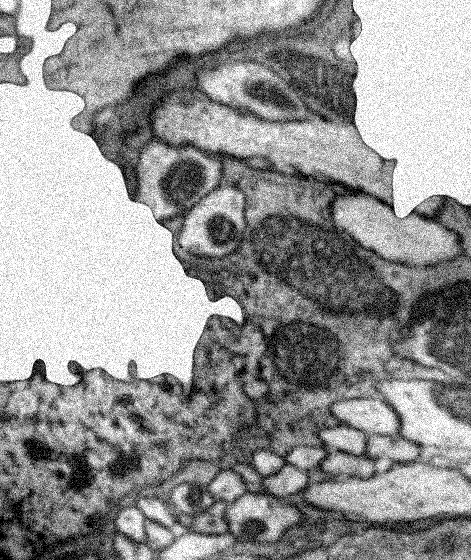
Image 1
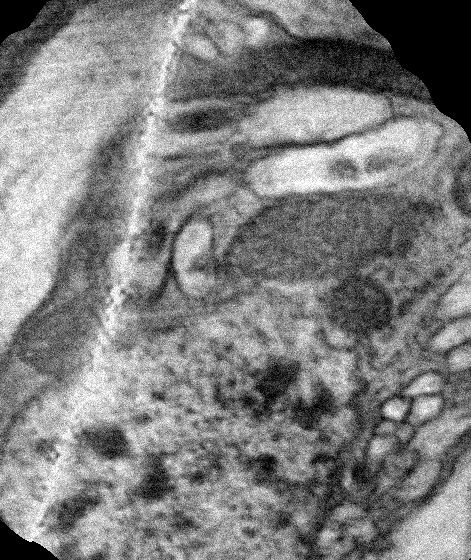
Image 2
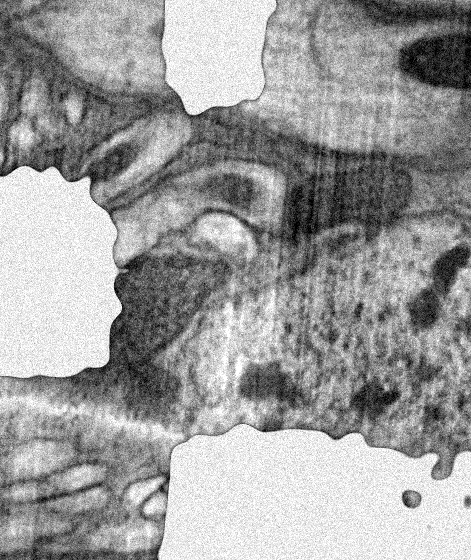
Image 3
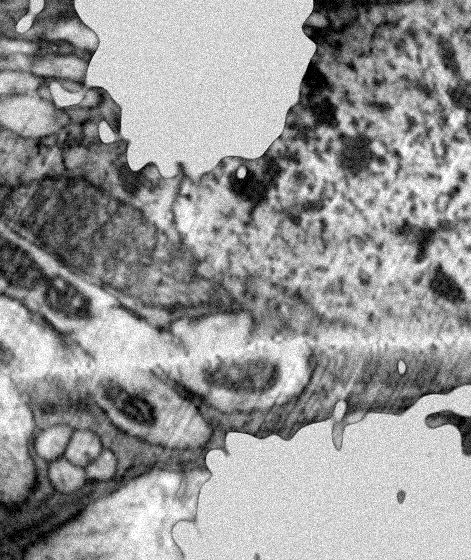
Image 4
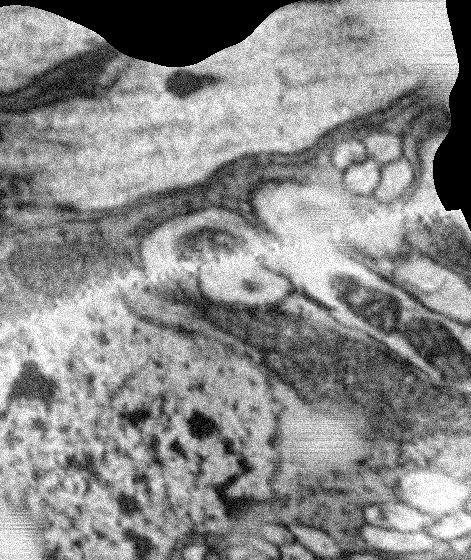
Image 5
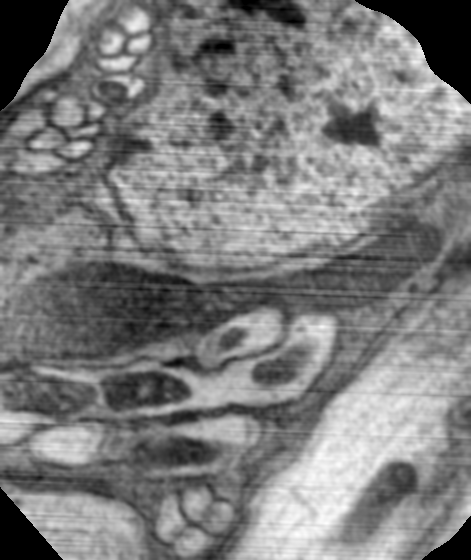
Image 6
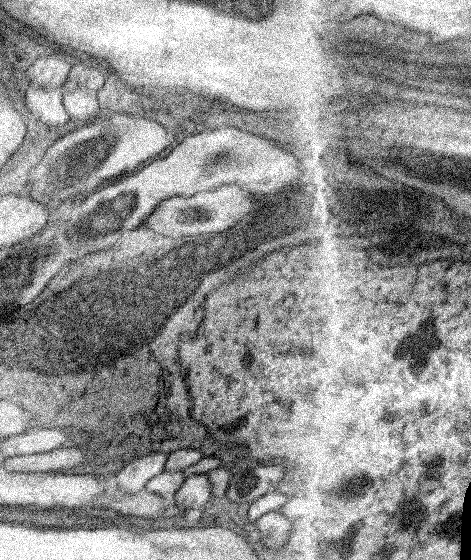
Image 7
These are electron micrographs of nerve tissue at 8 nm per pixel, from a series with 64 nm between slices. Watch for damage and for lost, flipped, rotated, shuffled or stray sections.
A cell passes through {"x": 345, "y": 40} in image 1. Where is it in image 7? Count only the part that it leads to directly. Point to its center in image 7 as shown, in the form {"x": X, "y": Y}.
{"x": 89, "y": 80}

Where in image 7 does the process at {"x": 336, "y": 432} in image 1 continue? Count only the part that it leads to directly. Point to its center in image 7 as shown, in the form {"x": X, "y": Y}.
{"x": 37, "y": 439}

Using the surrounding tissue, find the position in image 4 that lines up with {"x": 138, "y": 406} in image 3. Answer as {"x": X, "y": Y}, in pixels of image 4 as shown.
{"x": 124, "y": 172}

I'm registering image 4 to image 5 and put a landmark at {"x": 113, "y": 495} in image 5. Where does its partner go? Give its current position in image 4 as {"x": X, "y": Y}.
{"x": 340, "y": 125}

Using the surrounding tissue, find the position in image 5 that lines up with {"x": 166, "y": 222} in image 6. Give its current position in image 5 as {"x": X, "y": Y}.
{"x": 246, "y": 423}

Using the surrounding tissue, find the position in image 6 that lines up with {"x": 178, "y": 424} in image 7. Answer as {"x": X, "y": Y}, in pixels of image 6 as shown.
{"x": 92, "y": 178}

